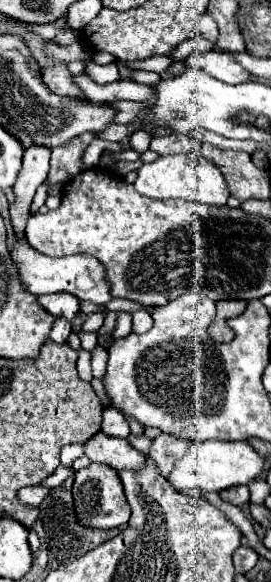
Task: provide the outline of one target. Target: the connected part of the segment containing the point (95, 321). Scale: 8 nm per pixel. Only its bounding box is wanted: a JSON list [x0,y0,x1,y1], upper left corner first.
[84,312,104,332]

